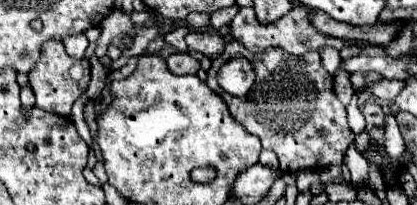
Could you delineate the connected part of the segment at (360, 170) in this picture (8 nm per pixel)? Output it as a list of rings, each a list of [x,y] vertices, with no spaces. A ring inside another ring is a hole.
[[[355,141],[346,151],[345,161],[351,175],[351,182],[361,186],[368,180],[368,162],[355,147]]]

